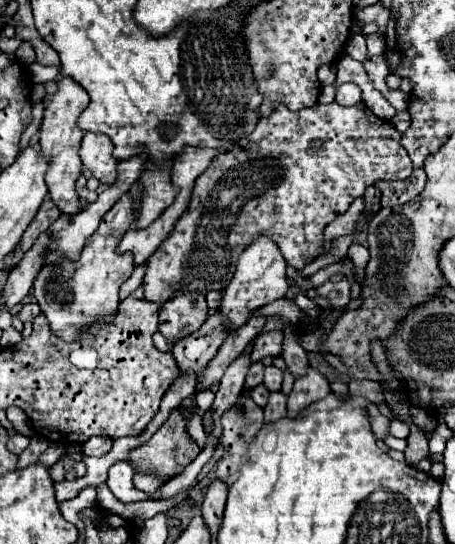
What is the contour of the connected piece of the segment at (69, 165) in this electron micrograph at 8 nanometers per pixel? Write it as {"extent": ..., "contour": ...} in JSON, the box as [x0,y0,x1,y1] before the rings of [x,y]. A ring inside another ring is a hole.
{"extent":[40,77,88,213],"contour":[[[62,77],[56,81],[58,91],[50,97],[44,109],[44,119],[40,125],[40,147],[46,157],[50,157],[50,167],[46,173],[46,185],[50,191],[50,197],[60,207],[62,213],[78,213],[78,195],[74,191],[74,183],[80,177],[82,161],[80,161],[80,141],[84,137],[84,131],[78,129],[78,115],[88,107],[88,93],[74,83],[70,77]]]}

